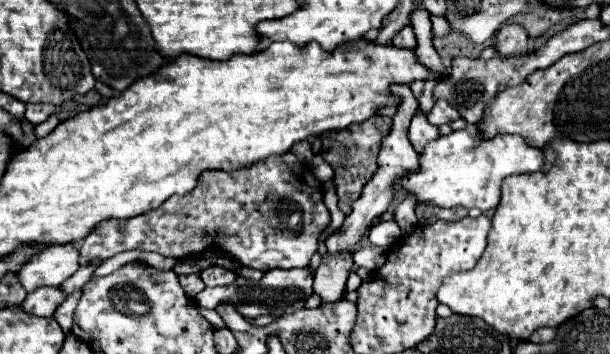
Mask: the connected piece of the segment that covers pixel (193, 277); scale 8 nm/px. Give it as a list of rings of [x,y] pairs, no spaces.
[[[189,274],[189,276],[179,276],[179,284],[181,284],[181,288],[187,292],[187,296],[191,296],[191,298],[195,298],[203,288],[205,288],[205,284],[203,284],[203,280],[199,278],[199,274]]]

